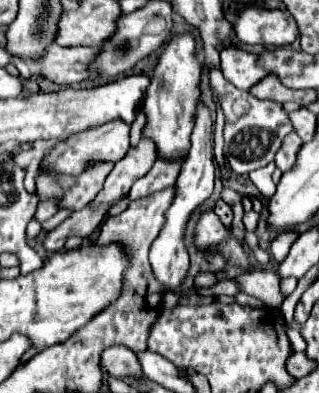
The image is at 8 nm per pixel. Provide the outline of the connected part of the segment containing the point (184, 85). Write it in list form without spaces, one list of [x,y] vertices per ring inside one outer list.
[[[192,33],[174,35],[158,57],[144,101],[148,123],[142,135],[156,143],[158,155],[164,159],[182,159],[190,149],[190,129],[194,129],[194,111],[200,103],[200,77],[202,61],[196,59],[196,37]]]

